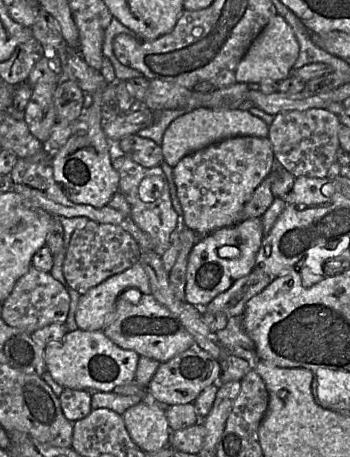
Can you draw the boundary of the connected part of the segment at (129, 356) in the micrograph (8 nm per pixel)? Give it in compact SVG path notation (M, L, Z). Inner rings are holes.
M102 331L67 332L58 342L49 343L44 348L46 372L64 389L113 392L122 385L135 381L139 355L123 349L111 341Z

